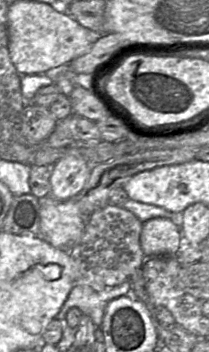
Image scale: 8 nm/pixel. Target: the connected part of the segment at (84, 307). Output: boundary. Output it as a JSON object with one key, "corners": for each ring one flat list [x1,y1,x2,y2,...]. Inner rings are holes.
{"corners":[[130,280,103,291,95,291,88,285,75,285,55,319,63,321,68,310,77,307,84,315,89,316,97,327,101,326,107,304,121,294,132,295]]}

